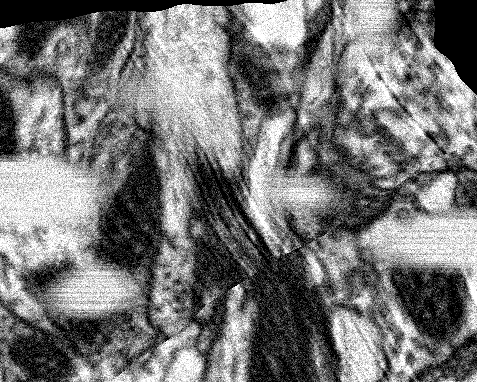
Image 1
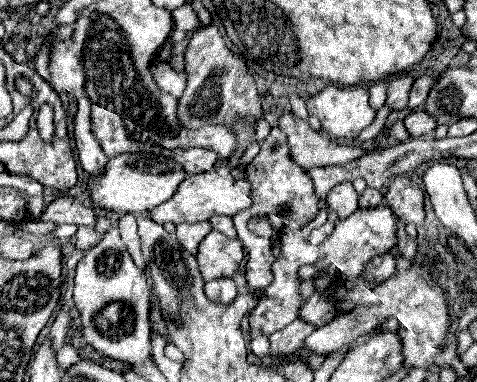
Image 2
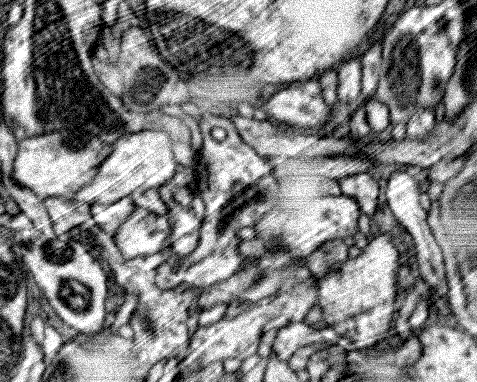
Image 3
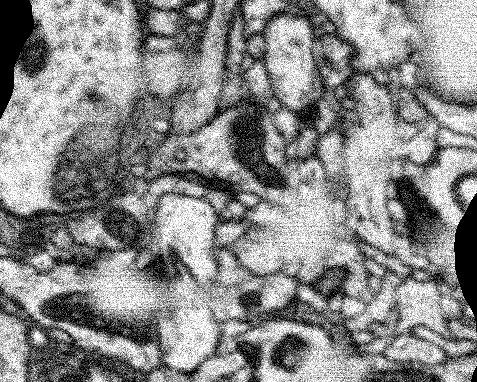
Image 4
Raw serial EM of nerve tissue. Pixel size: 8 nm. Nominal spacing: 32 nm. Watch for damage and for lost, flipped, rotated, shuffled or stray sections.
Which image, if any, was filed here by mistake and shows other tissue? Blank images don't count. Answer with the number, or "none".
1

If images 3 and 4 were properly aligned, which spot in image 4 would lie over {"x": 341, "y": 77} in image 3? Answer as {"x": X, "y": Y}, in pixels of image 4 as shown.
{"x": 154, "y": 26}

